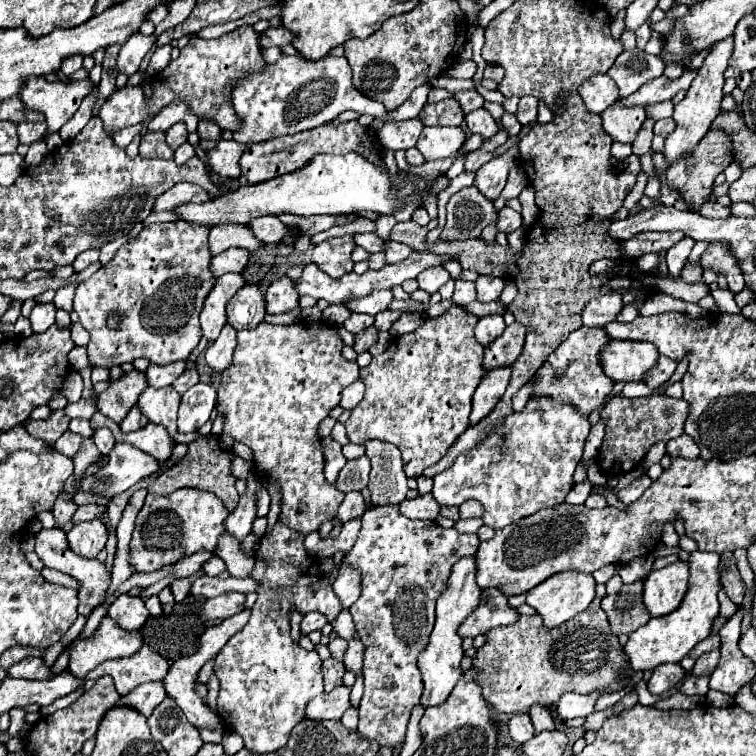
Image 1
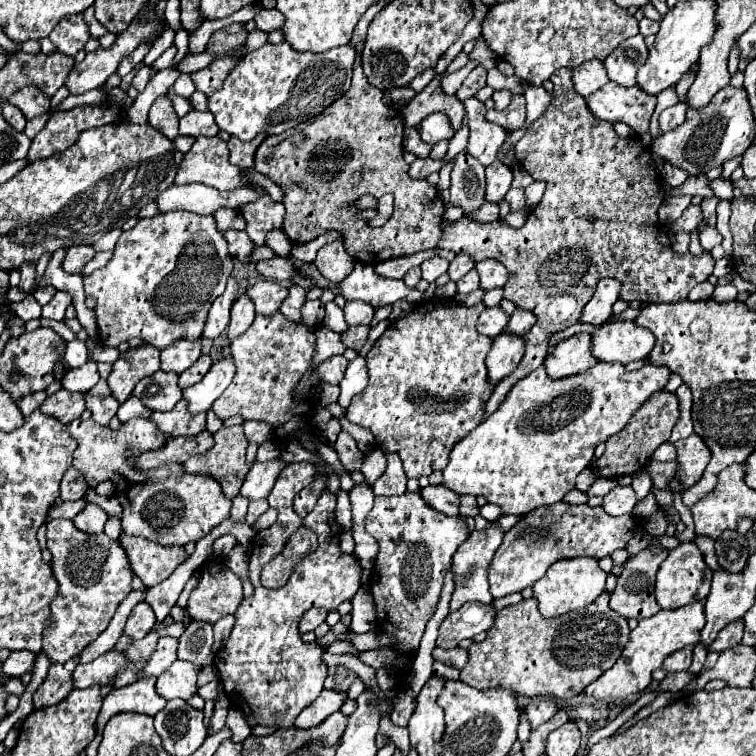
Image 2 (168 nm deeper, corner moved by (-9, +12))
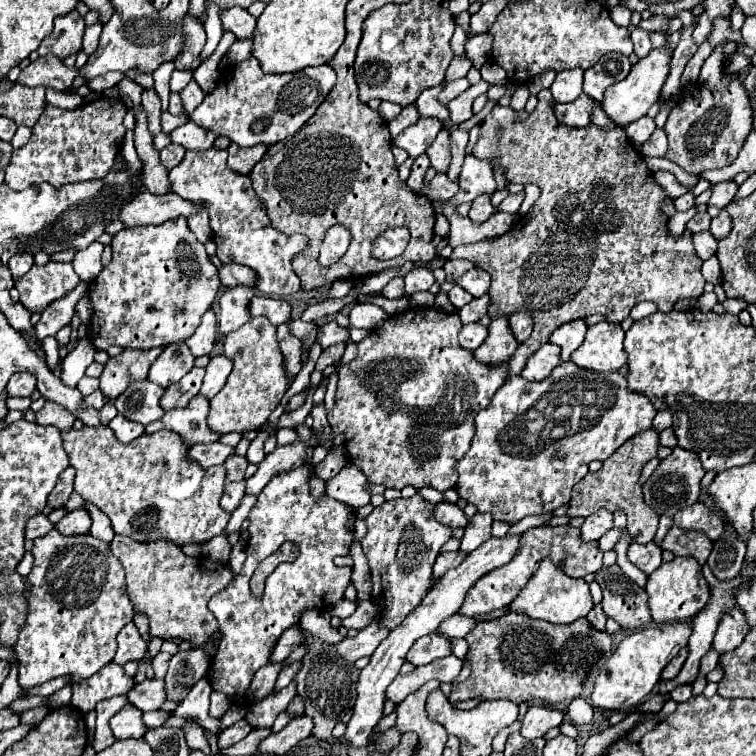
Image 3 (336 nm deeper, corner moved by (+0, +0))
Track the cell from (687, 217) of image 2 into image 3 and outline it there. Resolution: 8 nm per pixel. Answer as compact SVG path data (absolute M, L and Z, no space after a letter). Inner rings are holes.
M698 212L698 214L686 224L686 230L692 232L692 234L696 234L696 232L704 232L704 230L708 230L710 220L712 220L712 218L708 216L708 212Z

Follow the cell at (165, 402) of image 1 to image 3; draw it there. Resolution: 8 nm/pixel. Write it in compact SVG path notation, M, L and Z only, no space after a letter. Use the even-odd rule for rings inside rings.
M138 380L132 382L130 388L126 388L126 392L122 392L114 400L114 406L118 408L118 414L122 414L124 418L146 426L164 416L164 410L160 406L162 394L164 394L162 386L150 380Z

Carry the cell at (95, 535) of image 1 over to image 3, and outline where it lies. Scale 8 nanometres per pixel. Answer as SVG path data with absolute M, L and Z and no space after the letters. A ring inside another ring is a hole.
M78 508L78 510L72 510L68 512L58 524L56 524L56 530L64 536L78 536L78 534L88 534L90 532L90 526L92 526L92 520L90 520L90 514L88 510L84 508Z

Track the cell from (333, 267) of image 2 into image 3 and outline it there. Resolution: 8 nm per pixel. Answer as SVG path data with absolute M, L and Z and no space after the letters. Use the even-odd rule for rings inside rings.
M332 226L332 228L326 232L326 238L324 238L324 244L322 244L318 262L324 264L326 268L332 266L332 264L336 264L338 258L346 252L348 242L350 242L348 230L342 228L342 226Z

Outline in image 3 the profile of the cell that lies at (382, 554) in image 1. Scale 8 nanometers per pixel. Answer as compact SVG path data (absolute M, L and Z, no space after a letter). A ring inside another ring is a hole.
M414 494L412 498L398 498L376 506L366 516L368 532L362 538L362 550L370 564L372 600L380 608L380 620L386 628L396 628L418 600L426 596L432 584L432 566L440 548L450 540L452 528L442 526L432 516L432 504Z

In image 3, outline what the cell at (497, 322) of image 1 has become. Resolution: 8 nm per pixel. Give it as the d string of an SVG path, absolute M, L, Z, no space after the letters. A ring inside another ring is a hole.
M480 322L466 324L466 326L462 326L462 330L460 330L460 344L462 344L466 350L474 352L474 350L486 340L486 336L488 336L488 328L484 328Z

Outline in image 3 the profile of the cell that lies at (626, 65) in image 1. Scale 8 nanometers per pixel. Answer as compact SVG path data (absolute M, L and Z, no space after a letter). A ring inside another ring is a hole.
M610 52L610 54L602 56L602 60L598 60L596 66L592 66L584 72L584 92L588 96L592 96L594 100L602 100L606 88L624 80L628 76L630 68L632 68L632 64L630 64L628 56L622 56L618 52Z

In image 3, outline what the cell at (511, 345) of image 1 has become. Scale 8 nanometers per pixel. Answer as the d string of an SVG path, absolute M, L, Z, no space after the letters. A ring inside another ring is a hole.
M516 312L516 314L512 314L508 318L508 322L510 322L510 330L512 330L514 338L522 344L530 336L530 332L532 332L532 324L534 324L532 318L526 316L524 312Z

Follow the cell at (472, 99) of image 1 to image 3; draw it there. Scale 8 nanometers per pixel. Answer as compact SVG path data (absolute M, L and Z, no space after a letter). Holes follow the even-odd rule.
M460 78L460 80L454 80L454 82L448 82L446 84L446 88L440 92L440 96L438 96L438 100L440 100L440 104L444 104L444 106L448 106L448 102L450 100L454 100L454 98L458 98L462 92L466 92L470 88L470 82L466 80L466 78Z

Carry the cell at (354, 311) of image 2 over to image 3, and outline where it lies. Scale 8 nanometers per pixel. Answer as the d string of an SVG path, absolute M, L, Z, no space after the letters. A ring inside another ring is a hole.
M330 320L318 332L318 340L320 340L322 348L328 348L328 346L338 344L338 342L348 342L350 340L350 330L340 326L336 320Z

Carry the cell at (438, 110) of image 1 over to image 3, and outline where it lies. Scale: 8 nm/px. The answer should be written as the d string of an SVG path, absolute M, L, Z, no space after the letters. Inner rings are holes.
M448 128L440 130L440 134L432 142L432 146L426 150L426 154L430 156L430 162L438 172L448 170L448 164L450 164L450 130Z

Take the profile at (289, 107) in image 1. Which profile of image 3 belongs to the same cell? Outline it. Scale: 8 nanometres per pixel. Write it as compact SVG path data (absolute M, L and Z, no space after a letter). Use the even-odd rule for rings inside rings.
M248 58L220 72L218 86L206 94L204 102L190 114L190 118L216 136L230 138L238 146L270 146L296 134L308 118L314 116L334 84L336 72L328 64L310 66L294 74L268 74L262 72L256 58Z

